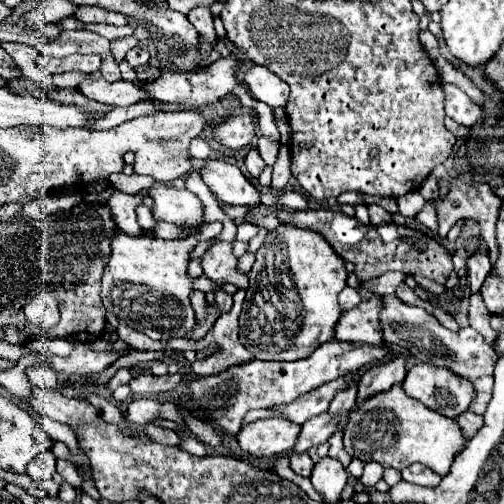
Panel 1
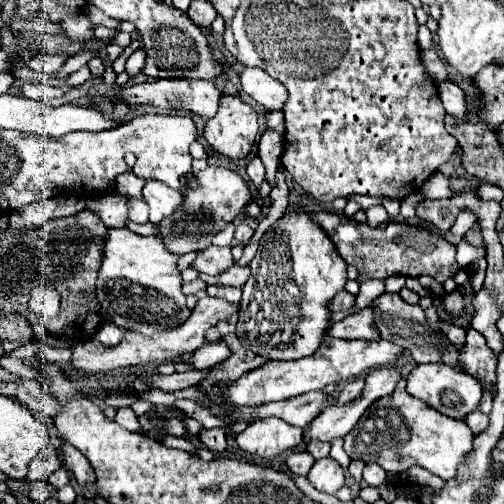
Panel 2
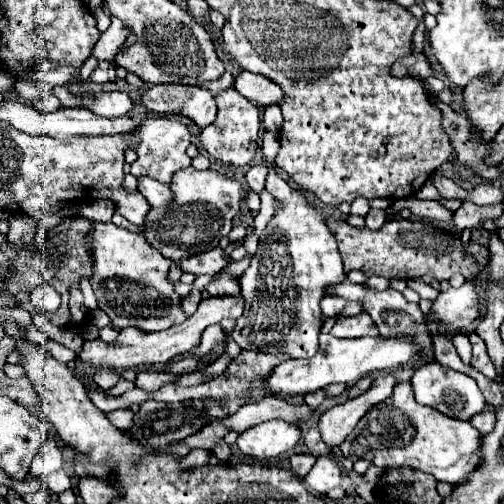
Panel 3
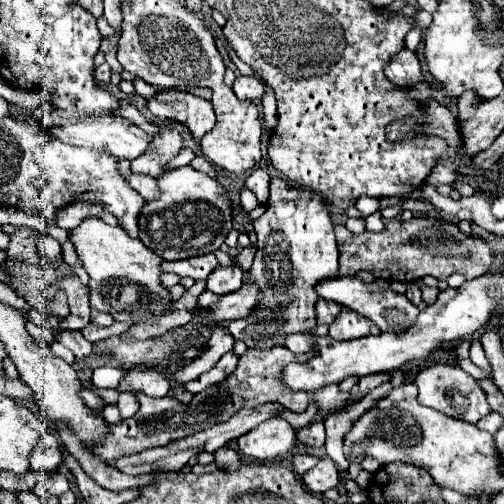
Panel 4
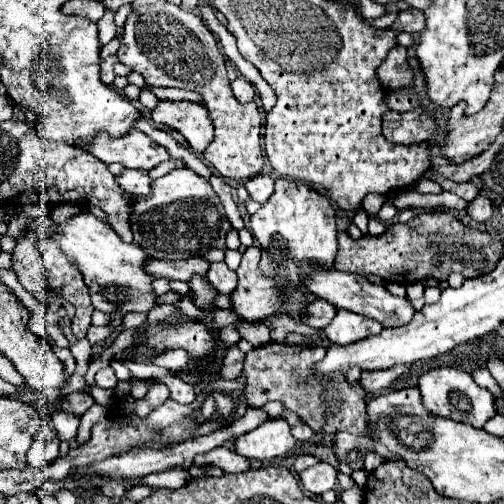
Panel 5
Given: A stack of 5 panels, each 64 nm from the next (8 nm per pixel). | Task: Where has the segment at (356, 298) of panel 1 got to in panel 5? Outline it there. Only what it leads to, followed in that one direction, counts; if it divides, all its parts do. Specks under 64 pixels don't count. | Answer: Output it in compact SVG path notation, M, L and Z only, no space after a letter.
M314 300L312 306L308 306L308 316L304 324L312 328L326 328L334 316L336 316L336 306L328 304L326 300Z

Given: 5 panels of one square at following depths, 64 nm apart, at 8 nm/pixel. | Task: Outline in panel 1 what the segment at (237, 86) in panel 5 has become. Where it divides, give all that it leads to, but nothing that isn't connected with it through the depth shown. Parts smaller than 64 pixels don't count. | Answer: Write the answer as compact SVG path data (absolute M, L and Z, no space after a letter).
M252 66L246 72L244 84L248 86L250 94L268 104L268 106L284 106L286 96L288 96L288 84L280 80L274 72L270 72L266 66Z

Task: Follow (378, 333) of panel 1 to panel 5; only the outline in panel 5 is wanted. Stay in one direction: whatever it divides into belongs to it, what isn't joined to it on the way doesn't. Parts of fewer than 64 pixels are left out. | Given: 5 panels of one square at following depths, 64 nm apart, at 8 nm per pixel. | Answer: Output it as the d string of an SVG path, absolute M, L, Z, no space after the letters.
M338 308L336 318L332 320L332 324L328 324L328 328L324 332L326 332L328 340L332 340L336 344L350 344L350 342L362 340L364 336L378 334L380 324L376 324L374 320L368 320L360 314L344 312L342 308Z

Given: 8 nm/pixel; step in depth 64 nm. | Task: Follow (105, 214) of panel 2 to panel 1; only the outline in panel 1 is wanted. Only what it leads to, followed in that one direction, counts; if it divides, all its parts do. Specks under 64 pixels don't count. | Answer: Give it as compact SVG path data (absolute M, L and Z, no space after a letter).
M140 190L136 194L118 192L108 200L108 206L112 210L116 226L130 236L142 236L142 228L136 222L136 208L142 204L142 200L148 196L148 190Z

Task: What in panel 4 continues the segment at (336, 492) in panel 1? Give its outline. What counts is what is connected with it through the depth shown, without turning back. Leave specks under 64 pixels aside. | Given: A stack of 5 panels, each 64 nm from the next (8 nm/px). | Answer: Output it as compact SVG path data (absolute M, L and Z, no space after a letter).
M322 458L312 470L308 470L302 476L302 482L306 484L306 488L314 494L324 494L326 490L338 486L340 482L340 472L336 468L336 464L332 464L330 458Z

